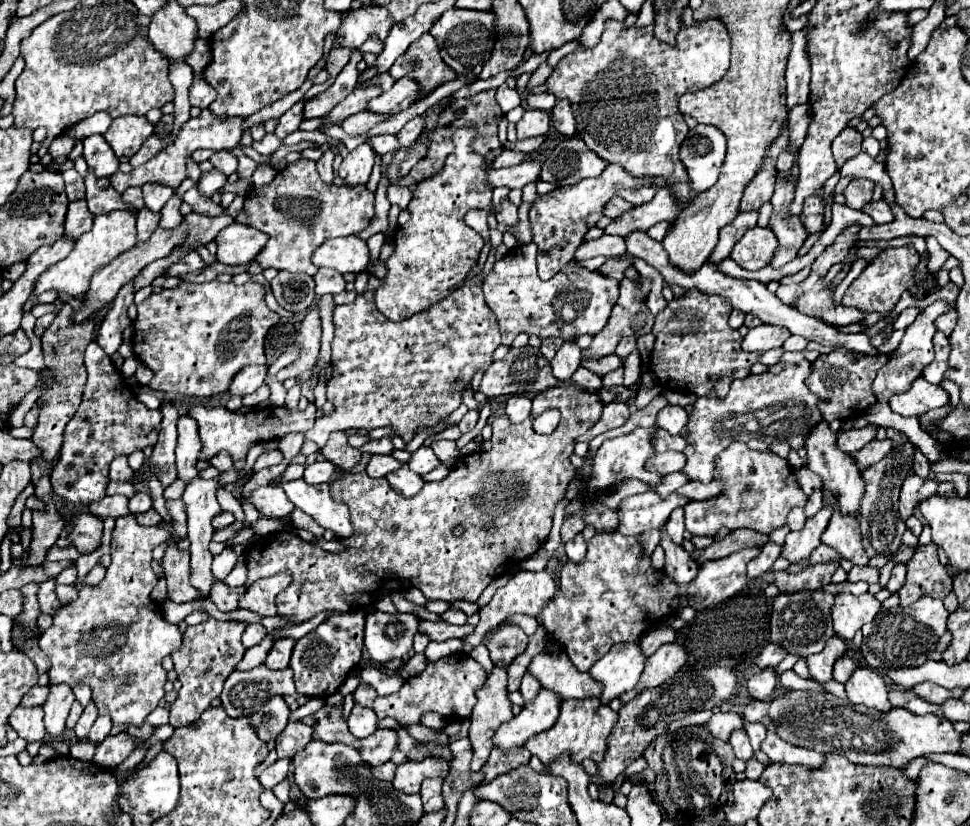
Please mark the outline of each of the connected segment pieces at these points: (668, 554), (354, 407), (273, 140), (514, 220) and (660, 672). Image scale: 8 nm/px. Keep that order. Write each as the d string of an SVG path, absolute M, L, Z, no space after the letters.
M663 528L663 536L661 536L661 546L665 550L665 572L667 572L667 576L671 580L675 580L677 586L689 584L699 572L697 562L689 556L689 552L685 552L683 546L677 546L671 542L671 538L665 534L665 528Z
M371 276L369 290L365 294L359 294L353 304L335 306L335 338L331 344L335 370L331 380L327 382L327 400L333 402L335 412L317 418L315 426L305 432L305 440L313 440L319 448L323 448L323 444L329 440L331 432L349 428L373 430L379 426L391 426L401 438L409 440L419 426L433 426L459 408L461 394L467 382L479 368L487 368L493 362L491 354L501 344L497 318L483 300L479 276L465 282L459 290L451 292L447 300L433 304L427 312L417 312L415 316L411 316L411 320L403 322L391 322L377 310L373 292L381 284L383 280Z
M265 134L263 140L253 142L253 148L255 148L259 154L263 154L263 156L271 156L281 144L283 144L283 140L277 138L275 134Z
M509 200L503 202L503 210L497 214L497 222L507 226L511 234L515 234L515 226L519 224L519 214L517 214L517 206L513 206Z
M663 644L653 656L647 658L645 670L643 670L641 680L637 682L637 686L631 692L625 692L619 700L623 704L627 704L637 694L641 694L643 690L667 682L685 664L685 660L687 660L687 656L685 656L685 650L681 646L677 646L677 644Z

